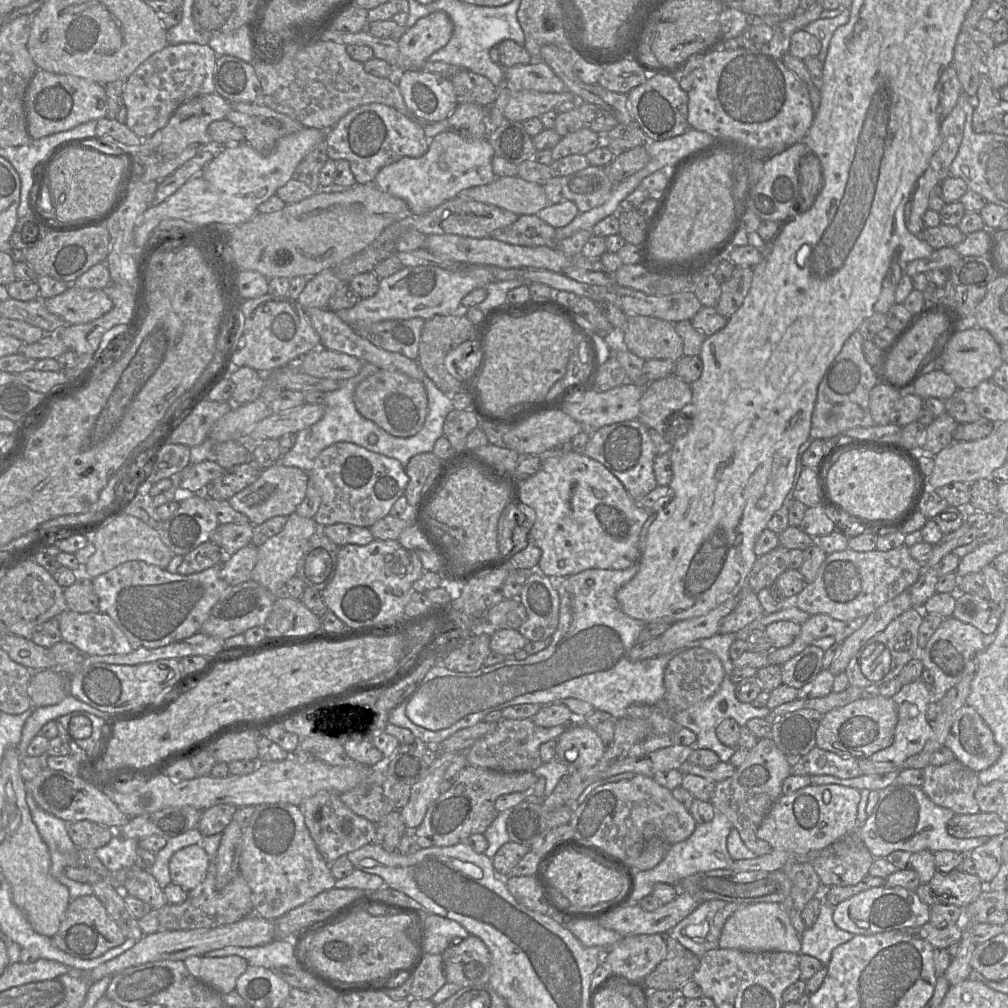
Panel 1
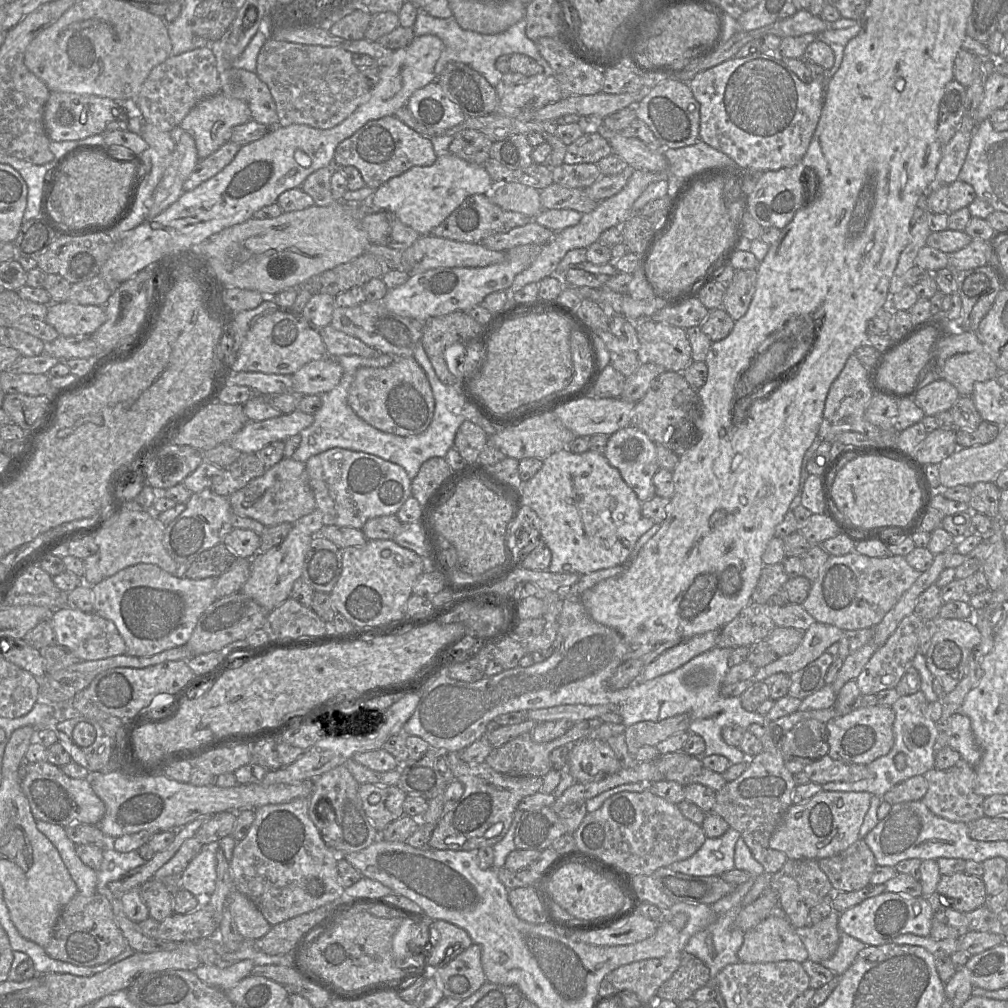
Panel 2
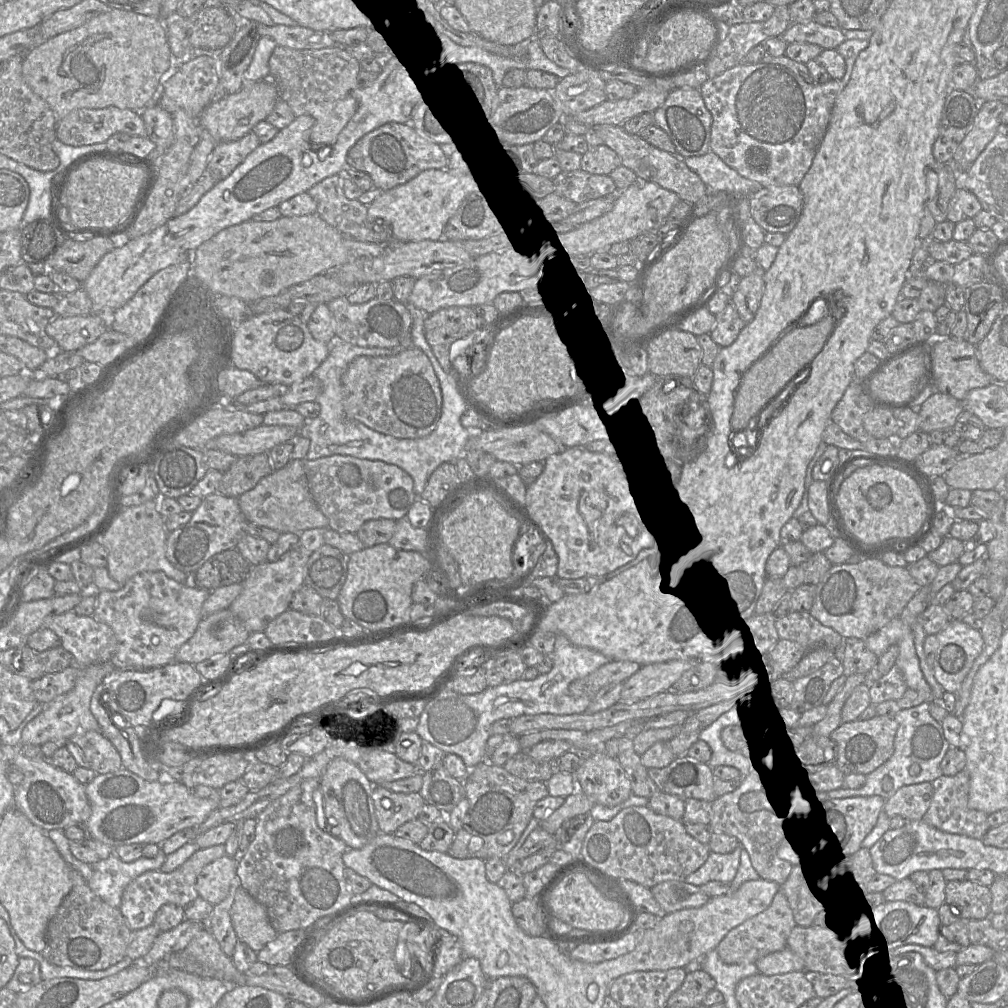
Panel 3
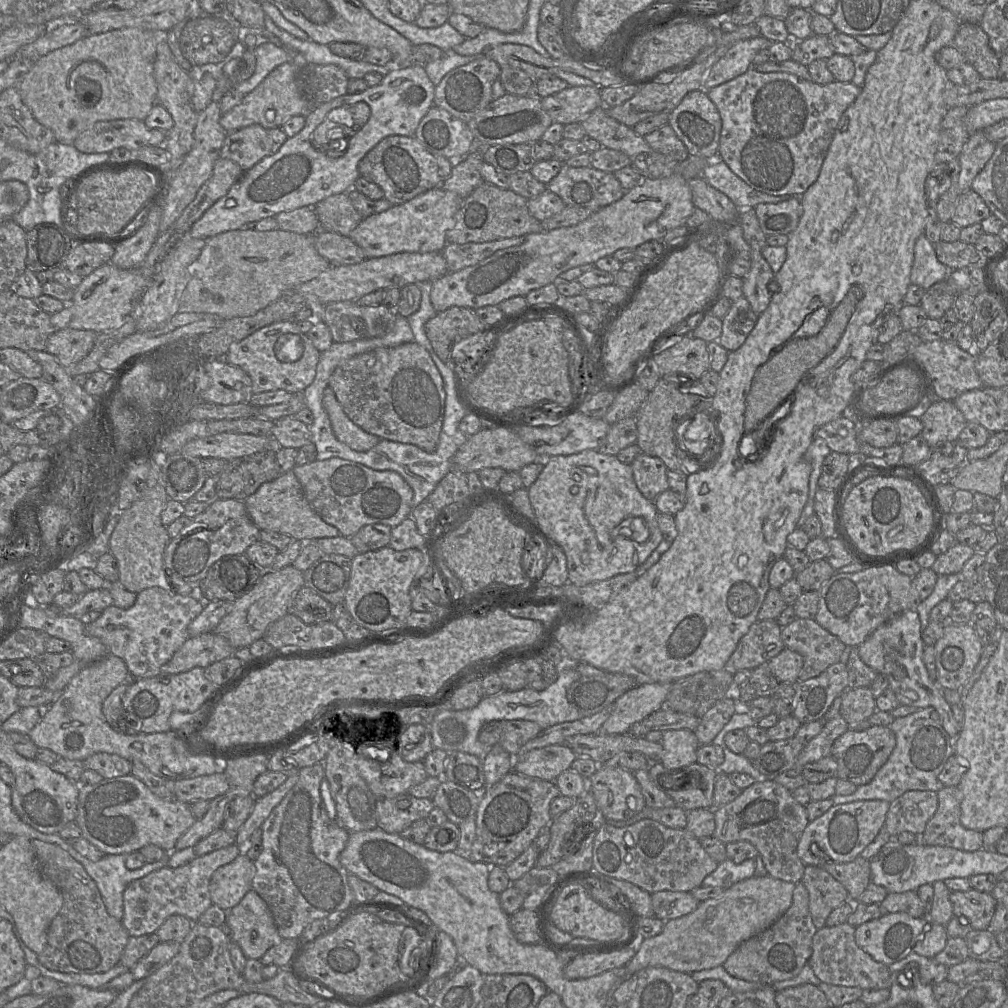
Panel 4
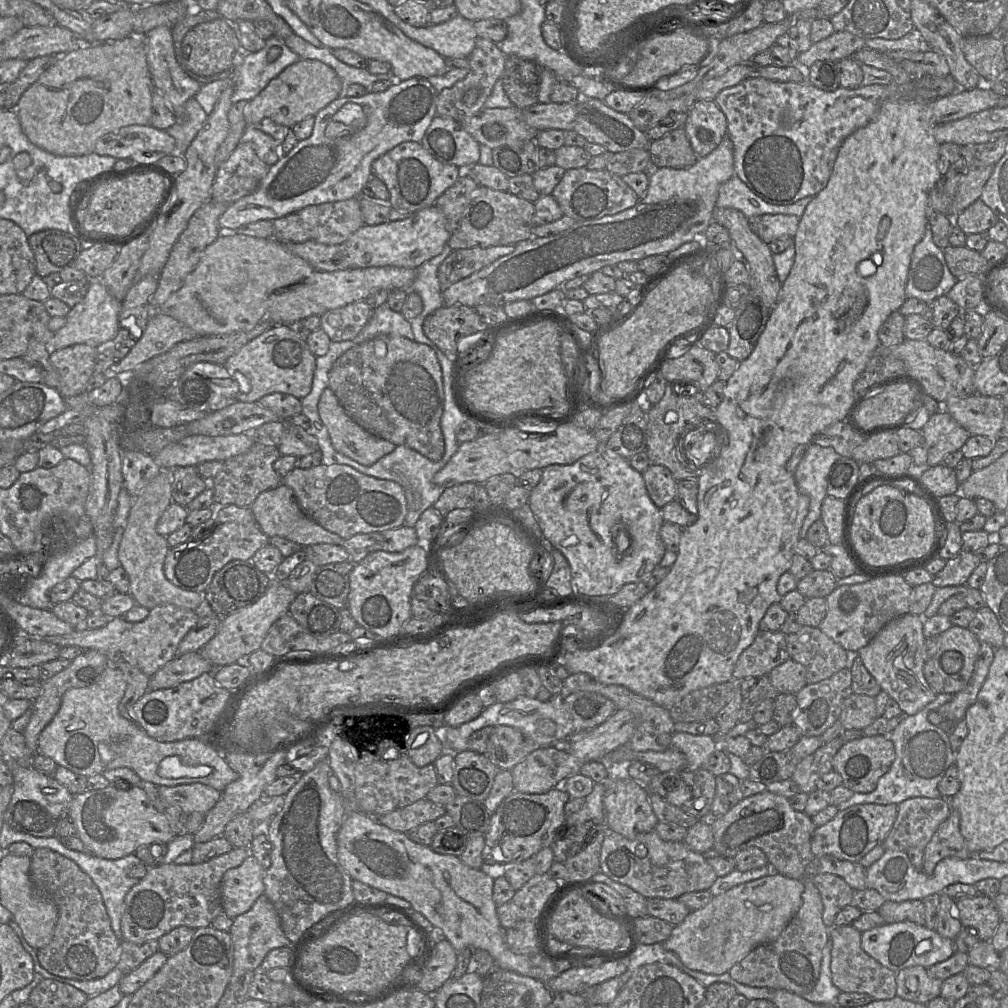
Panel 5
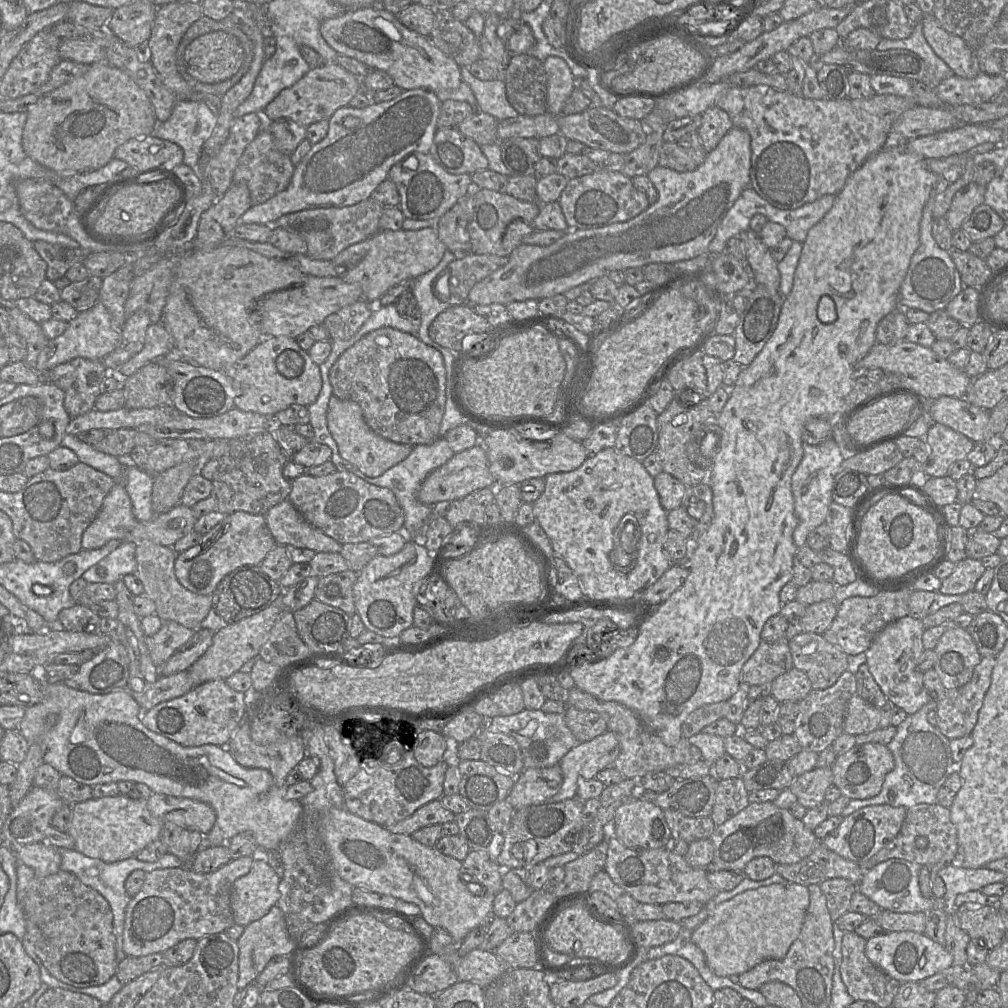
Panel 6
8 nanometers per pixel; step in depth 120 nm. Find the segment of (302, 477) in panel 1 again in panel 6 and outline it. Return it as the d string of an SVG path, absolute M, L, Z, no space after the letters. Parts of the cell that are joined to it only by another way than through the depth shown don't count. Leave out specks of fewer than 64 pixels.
M289 499L270 508L264 517L278 545L341 553L342 544L307 522Z

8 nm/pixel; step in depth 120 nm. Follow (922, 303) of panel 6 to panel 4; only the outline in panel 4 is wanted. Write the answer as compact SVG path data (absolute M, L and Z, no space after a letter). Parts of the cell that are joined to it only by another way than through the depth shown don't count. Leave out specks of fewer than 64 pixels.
M922 234L914 246L914 261L910 274L911 284L927 290L937 282L945 281L950 271L937 259L934 245Z

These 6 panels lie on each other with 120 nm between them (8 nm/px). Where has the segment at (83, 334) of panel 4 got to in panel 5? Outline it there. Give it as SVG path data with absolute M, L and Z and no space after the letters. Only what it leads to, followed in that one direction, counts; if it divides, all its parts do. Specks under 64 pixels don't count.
M76 344L50 352L50 362L60 380L59 393L64 398L87 393L95 360L95 347L88 344Z

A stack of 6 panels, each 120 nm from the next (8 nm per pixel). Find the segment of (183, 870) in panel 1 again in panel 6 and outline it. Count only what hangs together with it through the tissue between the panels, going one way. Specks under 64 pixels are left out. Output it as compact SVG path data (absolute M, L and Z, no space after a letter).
M254 860L250 871L236 879L231 888L234 923L245 927L264 917L280 898L279 882L268 862Z

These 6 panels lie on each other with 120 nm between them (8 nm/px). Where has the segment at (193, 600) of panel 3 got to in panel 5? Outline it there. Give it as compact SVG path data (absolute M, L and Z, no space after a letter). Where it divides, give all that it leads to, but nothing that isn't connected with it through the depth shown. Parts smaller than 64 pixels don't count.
M161 604L149 610L148 616L141 622L128 622L123 617L113 617L103 627L96 629L74 630L73 632L61 636L49 636L41 638L59 647L78 646L84 650L97 650L105 654L116 666L116 661L123 660L130 665L138 668L148 676L152 676L160 668L169 663L177 655L177 649L180 641L197 623L199 617L191 609L182 608L173 604Z

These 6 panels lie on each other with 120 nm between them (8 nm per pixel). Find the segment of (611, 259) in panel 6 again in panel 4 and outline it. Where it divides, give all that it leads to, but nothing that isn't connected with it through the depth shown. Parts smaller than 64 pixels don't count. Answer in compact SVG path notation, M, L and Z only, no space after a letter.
M689 156L686 161L679 163L679 172L665 178L643 178L639 185L625 191L621 199L593 212L590 217L575 226L526 235L524 242L518 246L499 250L473 266L446 273L432 282L430 298L435 311L442 312L453 306L478 309L499 305L509 298L526 296L532 290L557 283L561 273L577 266L594 264L602 257L612 256L621 248L635 249L650 240L662 241L669 231L685 225L693 213L695 206L689 181L695 177L702 177L703 169L709 160L714 159Z

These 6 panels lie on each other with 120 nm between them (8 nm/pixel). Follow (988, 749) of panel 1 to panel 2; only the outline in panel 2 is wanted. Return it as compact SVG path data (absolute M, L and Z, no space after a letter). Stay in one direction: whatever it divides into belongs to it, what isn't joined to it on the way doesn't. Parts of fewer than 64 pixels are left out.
M958 712L949 718L943 728L949 736L948 745L961 755L961 759L975 767L980 759L980 751L972 732L970 719Z

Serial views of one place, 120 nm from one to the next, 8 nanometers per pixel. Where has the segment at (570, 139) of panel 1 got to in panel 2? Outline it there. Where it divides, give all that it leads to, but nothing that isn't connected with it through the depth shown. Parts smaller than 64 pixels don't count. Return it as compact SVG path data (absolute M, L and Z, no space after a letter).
M600 133L583 134L567 146L564 157L566 164L593 163L597 164L602 158L612 154L612 148L604 135Z

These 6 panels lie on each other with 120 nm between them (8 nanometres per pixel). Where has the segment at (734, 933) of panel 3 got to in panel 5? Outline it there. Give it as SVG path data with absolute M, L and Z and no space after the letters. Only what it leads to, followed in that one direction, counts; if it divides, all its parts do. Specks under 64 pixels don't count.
M803 878L802 905L779 937L754 948L744 959L729 970L739 983L751 987L784 989L802 996L816 986L821 969L823 949L829 940L829 927L823 922L823 902L811 878Z

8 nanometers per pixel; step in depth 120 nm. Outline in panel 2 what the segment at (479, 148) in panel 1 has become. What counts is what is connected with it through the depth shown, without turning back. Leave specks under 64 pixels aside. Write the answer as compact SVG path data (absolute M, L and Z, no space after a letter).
M450 152L438 156L431 166L414 166L374 190L372 210L394 213L420 236L430 235L461 203L474 194L488 194L492 179L485 167L471 164Z

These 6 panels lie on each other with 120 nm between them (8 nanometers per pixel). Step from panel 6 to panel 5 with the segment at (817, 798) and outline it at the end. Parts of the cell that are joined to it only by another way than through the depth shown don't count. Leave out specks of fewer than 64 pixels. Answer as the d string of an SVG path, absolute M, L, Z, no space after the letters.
M836 737L798 762L791 779L798 785L801 792L810 794L817 789L816 781L833 770L833 758L844 743L840 737Z

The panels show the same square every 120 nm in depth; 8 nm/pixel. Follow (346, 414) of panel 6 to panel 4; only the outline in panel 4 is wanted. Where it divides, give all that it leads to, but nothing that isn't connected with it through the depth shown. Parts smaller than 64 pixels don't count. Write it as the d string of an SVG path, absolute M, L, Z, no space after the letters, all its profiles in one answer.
M327 386L323 392L322 404L327 412L335 437L351 449L365 452L381 440L356 425L344 412L332 388Z

